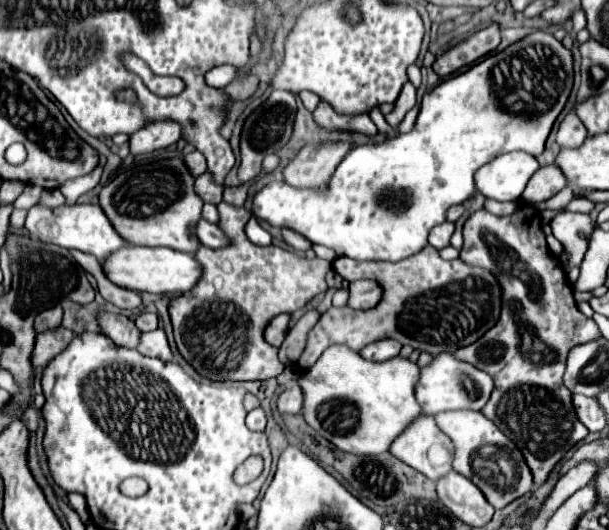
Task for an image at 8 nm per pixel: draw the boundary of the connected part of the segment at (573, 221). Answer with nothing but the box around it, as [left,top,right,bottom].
[551,212,593,272]

